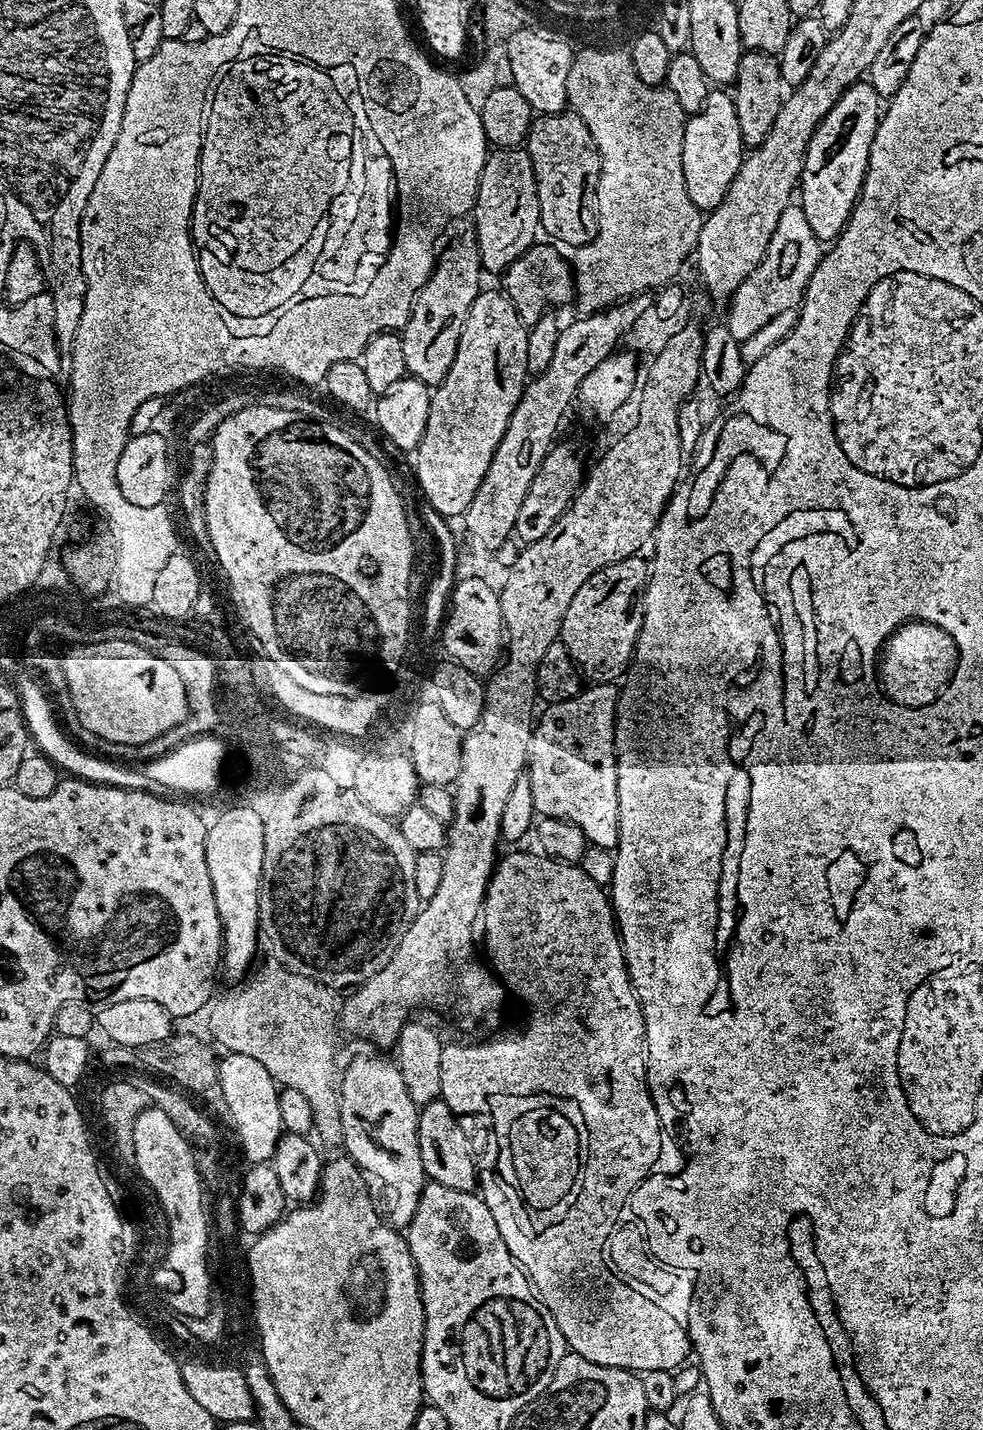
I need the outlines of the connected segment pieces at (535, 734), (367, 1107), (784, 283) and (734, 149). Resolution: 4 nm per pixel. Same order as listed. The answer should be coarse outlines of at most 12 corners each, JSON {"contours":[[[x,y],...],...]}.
{"contours":[[[616,687],[539,713],[526,778],[541,817],[615,849]],[[395,1059],[343,1069],[343,1151],[407,1229],[426,1177],[418,1106]],[[806,214],[778,218],[760,265],[731,297],[730,334],[747,342],[799,309],[820,265]],[[711,89],[684,125],[683,182],[719,207],[745,152],[733,97]]]}

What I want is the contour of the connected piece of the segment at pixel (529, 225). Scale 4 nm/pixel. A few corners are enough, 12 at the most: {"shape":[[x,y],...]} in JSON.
{"shape":[[523,147],[489,151],[474,239],[503,274],[542,232]]}

